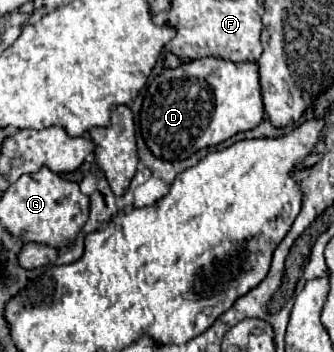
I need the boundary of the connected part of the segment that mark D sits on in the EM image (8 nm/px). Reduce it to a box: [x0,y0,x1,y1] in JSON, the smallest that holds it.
[140,57,264,161]

